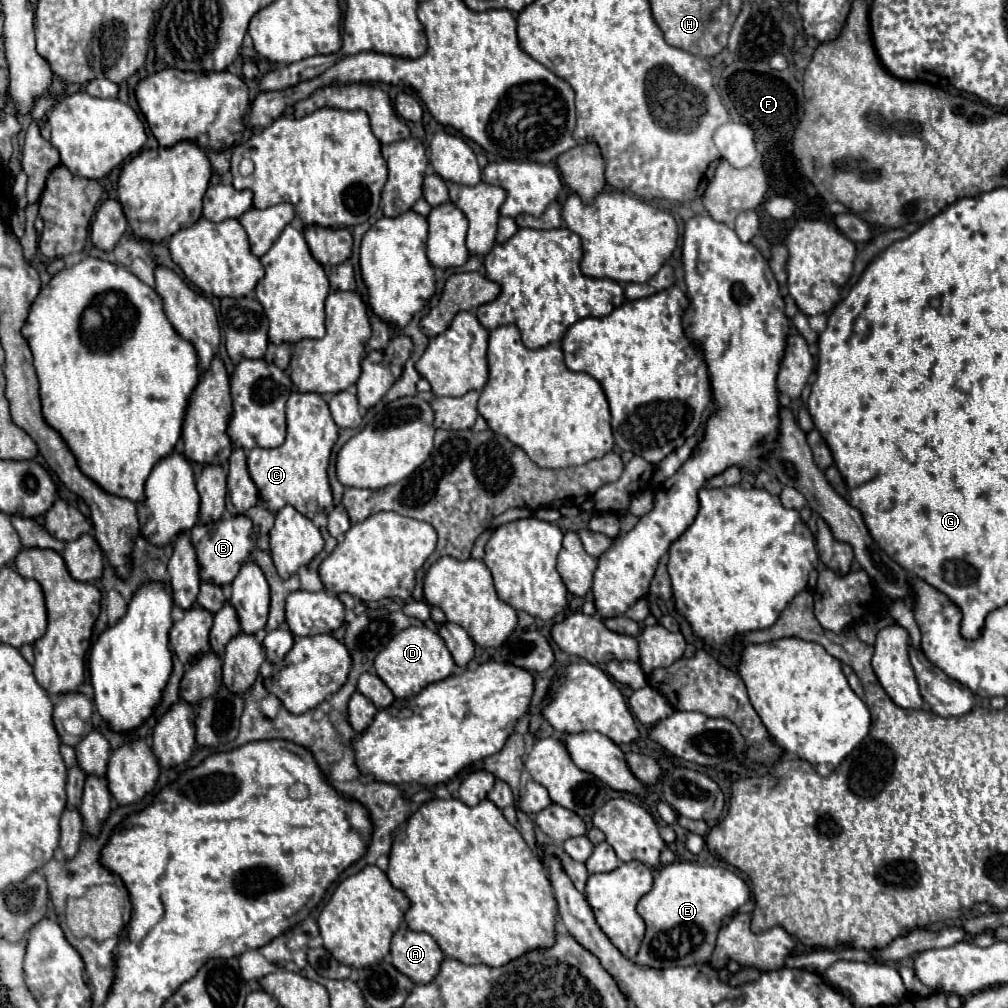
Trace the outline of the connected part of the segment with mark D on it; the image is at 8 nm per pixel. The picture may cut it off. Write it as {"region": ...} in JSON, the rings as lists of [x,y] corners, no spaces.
{"region":[[[408,627],[396,637],[392,637],[392,641],[378,653],[374,661],[374,669],[376,675],[390,687],[396,699],[408,701],[416,697],[426,685],[454,675],[458,665],[454,663],[442,637],[436,631],[428,627]]]}

